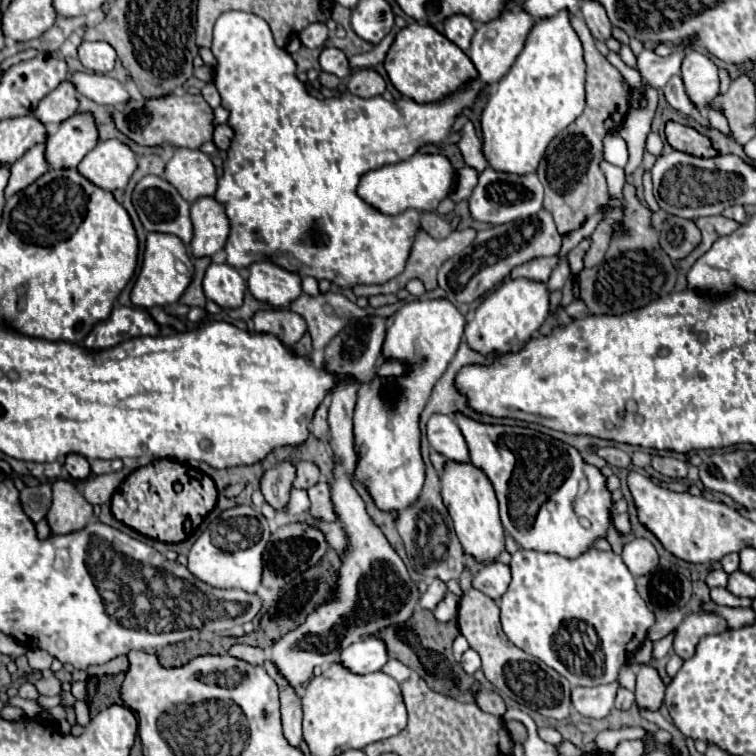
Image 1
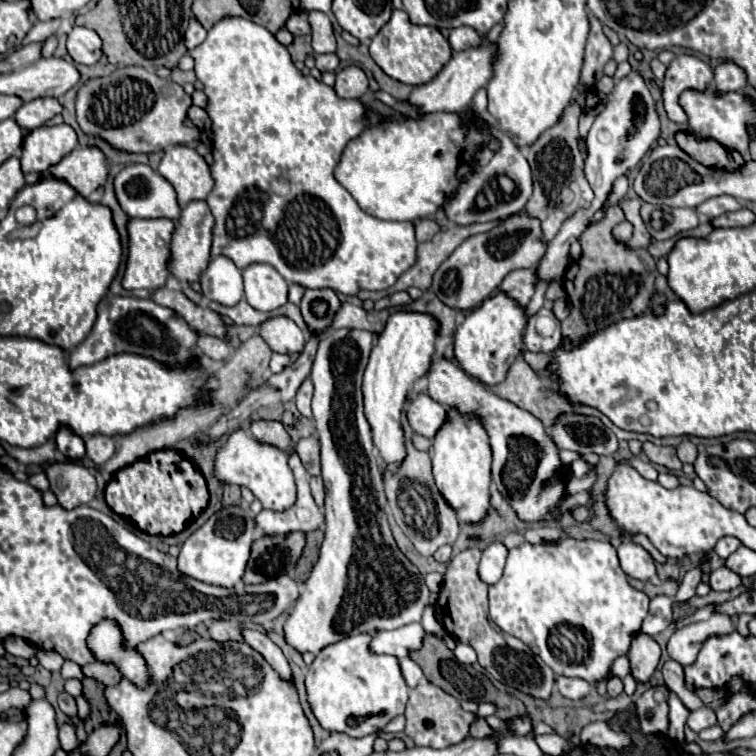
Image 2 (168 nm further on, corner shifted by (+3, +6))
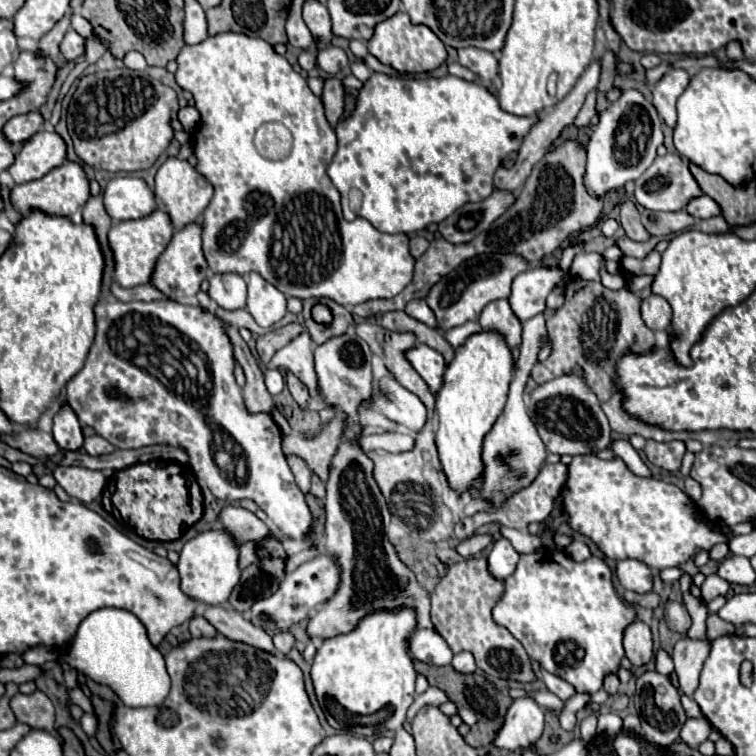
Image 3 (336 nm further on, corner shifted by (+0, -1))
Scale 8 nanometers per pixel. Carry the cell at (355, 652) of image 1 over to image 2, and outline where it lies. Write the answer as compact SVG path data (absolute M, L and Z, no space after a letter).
M408 624L404 628L390 630L390 632L382 630L372 638L372 652L404 658L410 652L422 648L424 636L426 636L426 632L424 632L422 624Z

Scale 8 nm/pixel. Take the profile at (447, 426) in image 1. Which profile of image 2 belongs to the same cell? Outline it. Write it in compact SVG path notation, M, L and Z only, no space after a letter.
M412 394L406 402L406 418L416 434L434 438L446 420L446 408L434 402L428 394Z

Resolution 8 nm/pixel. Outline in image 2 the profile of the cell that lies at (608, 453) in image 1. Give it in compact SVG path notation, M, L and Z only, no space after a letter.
M566 412L560 414L552 428L550 438L558 448L572 452L594 452L594 454L614 454L618 440L610 428L606 428L598 418Z

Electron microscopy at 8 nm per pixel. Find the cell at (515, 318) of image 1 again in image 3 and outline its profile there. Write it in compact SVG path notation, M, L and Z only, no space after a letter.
M493 329L473 333L455 349L455 359L447 367L435 407L439 415L435 443L447 483L459 495L479 491L479 483L483 483L483 439L505 407L513 367L515 361L511 347L507 345L505 337Z

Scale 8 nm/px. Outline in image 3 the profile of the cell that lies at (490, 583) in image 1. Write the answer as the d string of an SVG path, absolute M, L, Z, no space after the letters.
M501 537L499 541L493 543L493 549L487 557L491 577L495 577L499 581L505 581L515 571L517 561L519 561L519 553L511 547L511 543L507 539Z

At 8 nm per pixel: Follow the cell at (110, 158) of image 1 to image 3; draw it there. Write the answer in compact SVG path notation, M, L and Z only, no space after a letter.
M65 161L63 165L51 169L47 175L43 175L41 179L21 183L11 191L11 201L21 213L29 213L31 209L41 209L45 213L65 215L65 217L79 211L87 203L89 197L91 197L91 193L89 193L87 173L85 173L83 165L73 163L73 161Z

